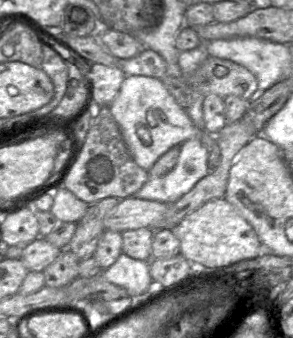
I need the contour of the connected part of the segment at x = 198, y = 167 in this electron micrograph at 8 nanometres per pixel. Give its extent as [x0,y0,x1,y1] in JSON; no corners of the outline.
[132,140,209,204]

